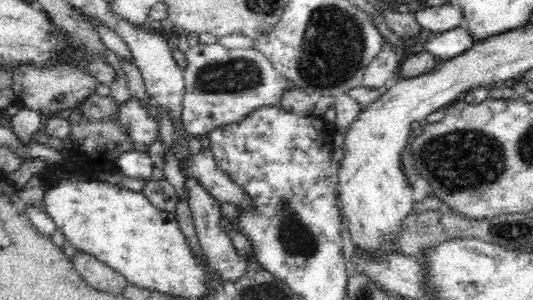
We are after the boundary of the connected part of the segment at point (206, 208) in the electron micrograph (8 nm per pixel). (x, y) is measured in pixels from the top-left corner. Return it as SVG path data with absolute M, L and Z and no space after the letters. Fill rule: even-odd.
M186 177L185 190L183 198L190 206L192 211L192 220L196 226L196 236L198 236L198 245L202 246L201 253L206 256L206 263L213 272L222 278L224 283L232 283L243 274L248 266L248 259L243 258L236 252L228 234L222 231L218 225L221 219L221 202L214 199L193 177Z

